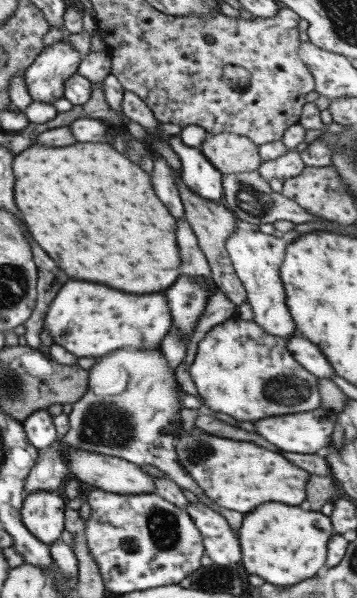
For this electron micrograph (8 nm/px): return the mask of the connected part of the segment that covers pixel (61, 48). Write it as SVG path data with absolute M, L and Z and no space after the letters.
M61 39L44 47L24 71L26 91L33 102L51 104L63 98L64 81L77 71L83 58Z

